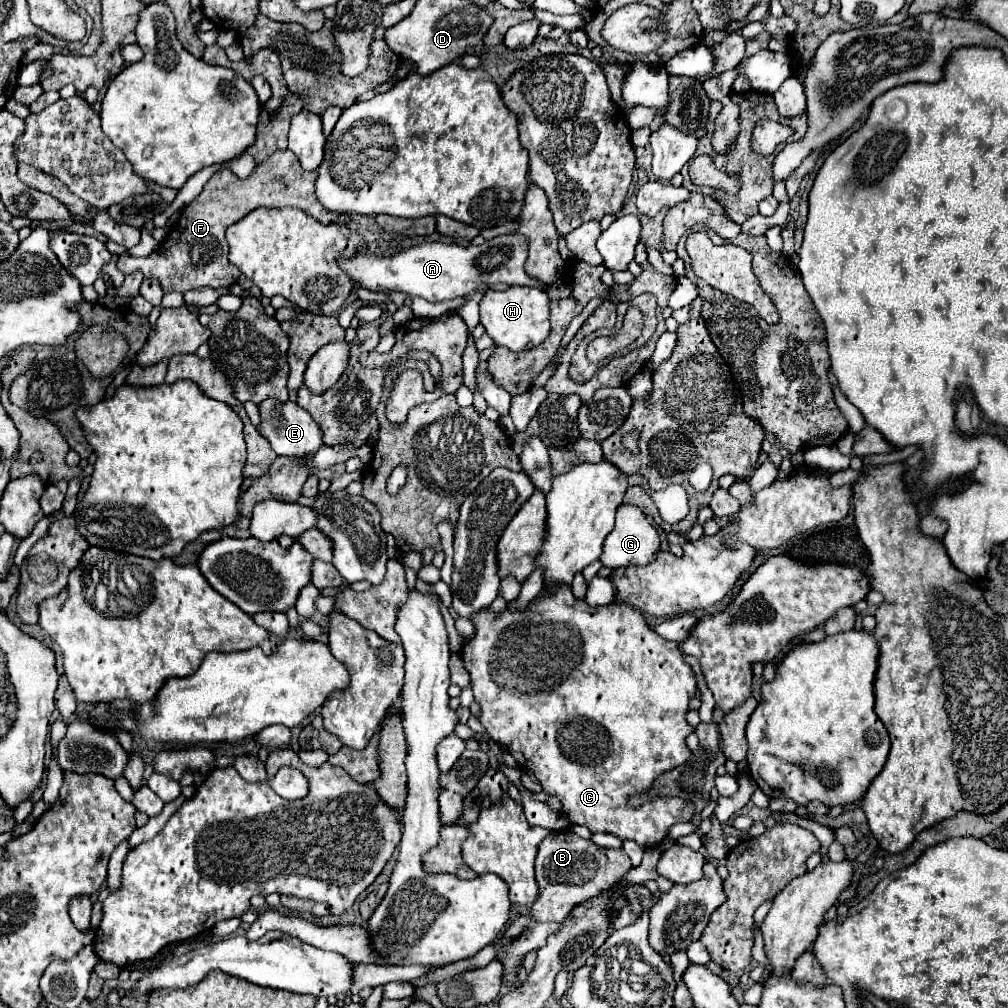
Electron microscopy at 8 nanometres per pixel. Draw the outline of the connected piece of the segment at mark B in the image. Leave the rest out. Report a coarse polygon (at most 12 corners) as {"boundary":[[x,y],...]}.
{"boundary":[[553,831],[535,859],[539,899],[513,913],[563,923],[631,861]]}

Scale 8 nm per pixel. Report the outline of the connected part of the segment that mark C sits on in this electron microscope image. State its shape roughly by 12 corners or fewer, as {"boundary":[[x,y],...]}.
{"boundary":[[569,587],[473,615],[479,721],[569,823],[651,849],[693,805],[697,677]]}

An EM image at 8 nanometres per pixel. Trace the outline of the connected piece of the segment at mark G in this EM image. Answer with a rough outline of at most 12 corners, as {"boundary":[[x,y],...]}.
{"boundary":[[617,507],[599,561],[609,569],[647,565],[657,529],[639,507]]}

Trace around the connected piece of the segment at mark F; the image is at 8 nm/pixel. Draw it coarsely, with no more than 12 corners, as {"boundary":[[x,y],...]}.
{"boundary":[[277,151],[247,179],[217,171],[149,257],[119,255],[165,293],[239,279],[225,229],[257,207],[343,221],[317,171]]}

